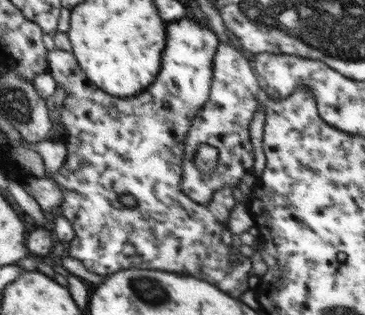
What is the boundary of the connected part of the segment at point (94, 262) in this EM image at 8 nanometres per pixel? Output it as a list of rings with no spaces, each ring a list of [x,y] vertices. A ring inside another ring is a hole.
[[[187,17],[169,23],[169,25],[167,25],[167,45],[165,45],[165,51],[163,51],[163,65],[161,65],[161,71],[159,71],[157,79],[153,81],[153,85],[149,85],[149,89],[145,89],[143,93],[132,95],[131,97],[115,97],[114,95],[109,95],[102,89],[99,89],[94,83],[91,83],[86,73],[80,68],[73,53],[61,51],[61,49],[57,48],[53,51],[48,51],[47,73],[52,75],[56,81],[56,85],[62,87],[67,94],[61,107],[60,121],[67,131],[65,136],[67,136],[68,139],[65,139],[65,143],[68,154],[65,165],[54,175],[53,179],[62,188],[64,194],[64,200],[59,209],[69,220],[75,232],[75,237],[69,241],[69,257],[80,261],[91,273],[109,275],[109,273],[115,273],[115,271],[119,271],[119,269],[161,269],[161,271],[171,271],[171,273],[189,273],[189,275],[193,273],[195,277],[201,277],[203,281],[209,281],[211,285],[217,285],[217,289],[229,293],[231,297],[239,297],[239,295],[243,295],[247,289],[250,290],[253,288],[255,281],[252,276],[252,263],[250,258],[240,253],[233,255],[233,251],[221,240],[221,233],[223,233],[223,229],[227,227],[227,221],[230,218],[232,209],[238,201],[239,191],[237,184],[230,185],[230,183],[226,183],[221,189],[214,191],[212,200],[207,205],[201,205],[189,199],[189,197],[181,191],[180,186],[182,180],[181,158],[184,152],[184,137],[188,132],[193,116],[196,116],[197,110],[202,108],[209,99],[211,80],[213,77],[212,65],[220,42],[220,39],[213,30],[201,27],[199,23],[195,23],[195,21],[187,19]],[[125,194],[131,194],[135,197],[137,200],[136,207],[125,207],[120,203],[120,195]]]

